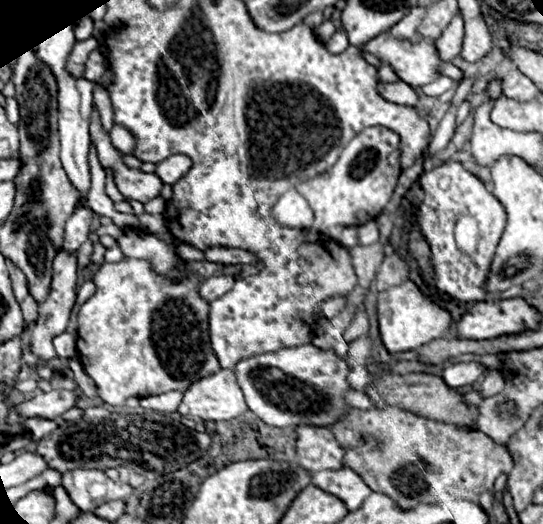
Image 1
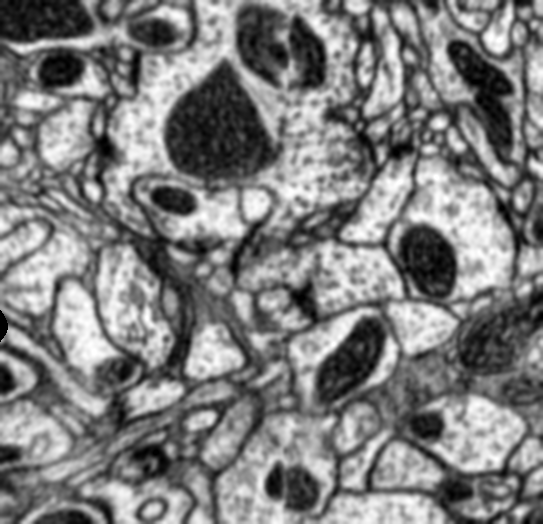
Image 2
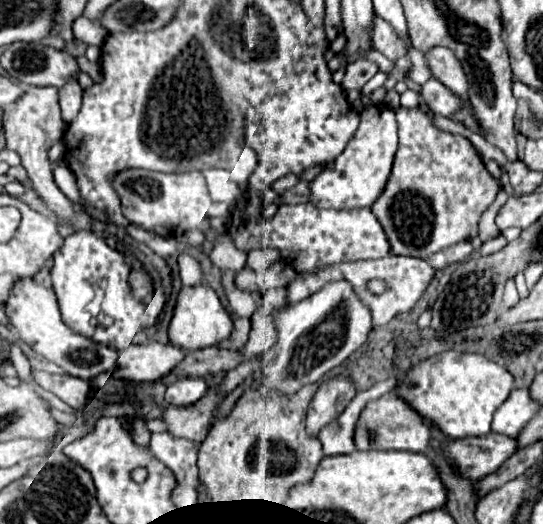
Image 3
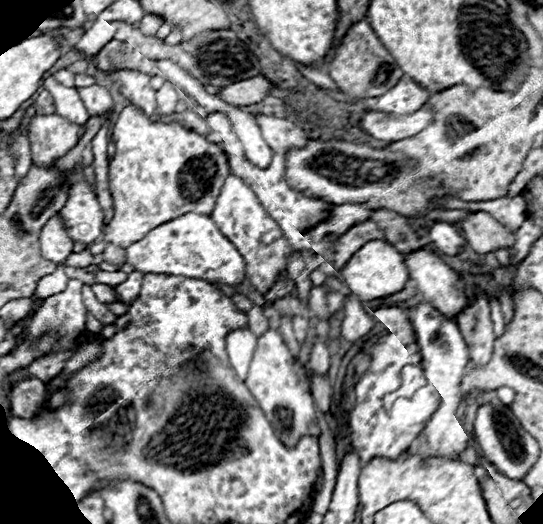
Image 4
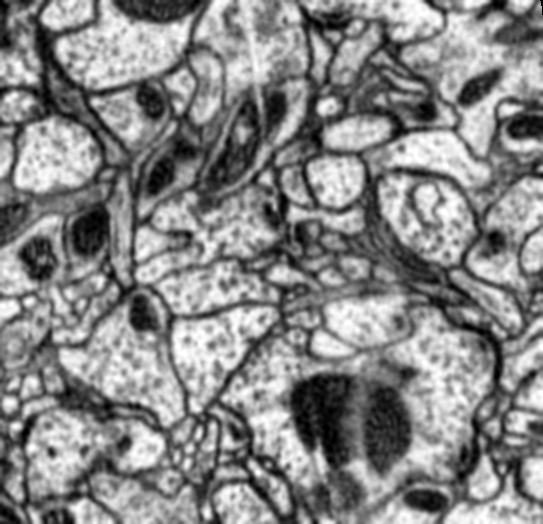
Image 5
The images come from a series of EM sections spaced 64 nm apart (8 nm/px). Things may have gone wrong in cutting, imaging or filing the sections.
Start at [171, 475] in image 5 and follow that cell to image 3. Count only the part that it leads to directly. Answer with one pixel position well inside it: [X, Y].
[446, 67]

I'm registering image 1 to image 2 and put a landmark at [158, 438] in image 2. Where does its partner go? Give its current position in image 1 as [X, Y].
[502, 363]

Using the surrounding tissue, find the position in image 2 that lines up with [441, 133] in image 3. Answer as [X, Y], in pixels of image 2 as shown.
[456, 179]

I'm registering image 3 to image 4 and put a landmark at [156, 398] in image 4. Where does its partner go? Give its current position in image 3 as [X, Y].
[232, 83]

